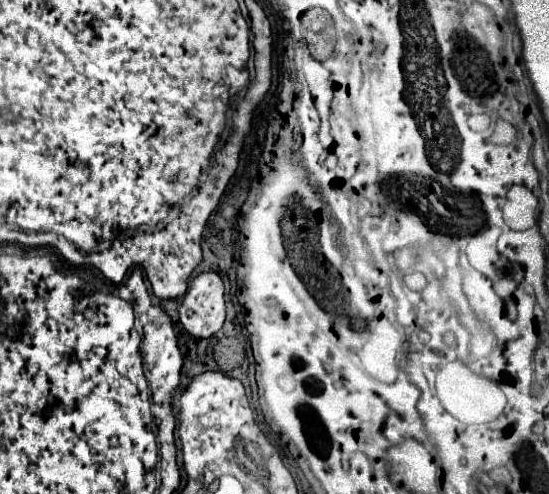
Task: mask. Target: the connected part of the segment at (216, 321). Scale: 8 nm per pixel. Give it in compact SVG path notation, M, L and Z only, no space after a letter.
M198 273L192 277L178 309L180 325L198 339L218 333L226 319L224 283L218 273Z

